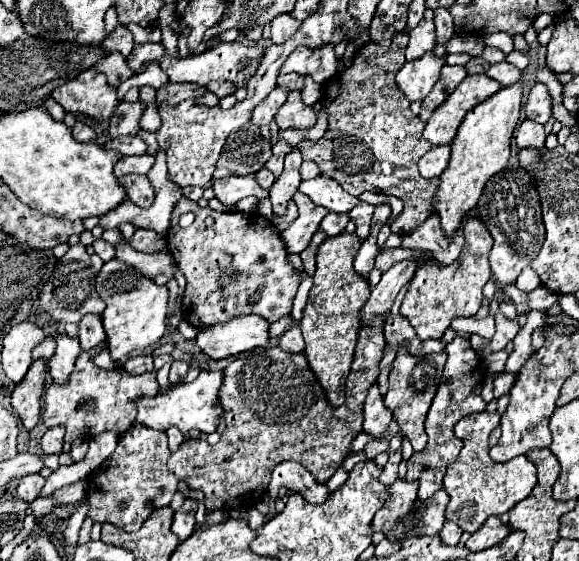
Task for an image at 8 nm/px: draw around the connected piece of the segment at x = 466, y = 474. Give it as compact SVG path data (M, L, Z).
M473 412L463 416L455 424L455 436L463 440L463 450L457 456L453 464L447 466L443 488L449 494L449 504L445 518L449 522L455 522L463 532L473 534L489 516L501 518L507 514L515 504L525 500L535 482L537 482L537 470L533 462L529 462L525 456L517 456L505 464L497 464L489 456L487 438L495 426L499 426L499 412Z

